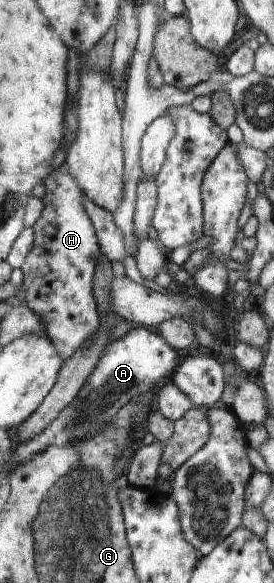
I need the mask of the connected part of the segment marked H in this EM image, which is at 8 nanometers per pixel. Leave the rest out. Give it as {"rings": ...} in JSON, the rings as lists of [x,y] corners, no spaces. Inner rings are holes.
{"rings":[[[63,165],[42,177],[44,209],[33,229],[33,249],[21,265],[27,307],[40,317],[45,332],[53,339],[66,362],[100,329],[98,303],[93,299],[93,271],[100,247],[95,225],[87,216],[83,200],[87,198]]]}

